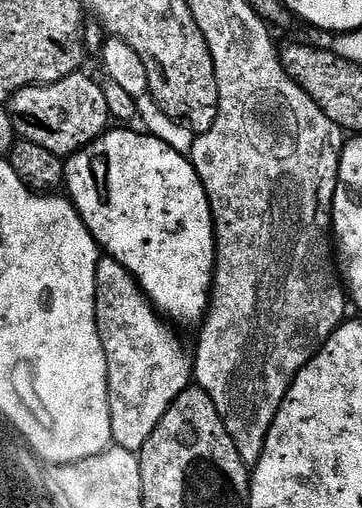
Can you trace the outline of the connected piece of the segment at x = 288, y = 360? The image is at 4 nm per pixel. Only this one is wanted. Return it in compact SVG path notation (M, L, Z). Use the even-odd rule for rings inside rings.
M274 56L271 60L266 62L244 62L239 64L236 68L236 73L231 68L223 68L221 65L214 65L213 71L217 79L217 119L211 124L211 128L205 134L196 135L192 140L193 147L187 150L188 157L193 163L195 172L199 176L199 180L203 184L203 188L207 192L207 200L209 201L209 207L211 212L215 213L217 210L241 210L241 266L215 266L213 271L213 289L209 295L209 309L205 312L205 317L200 323L199 329L201 329L201 335L197 338L197 355L194 353L191 358L191 365L195 375L196 385L200 386L202 390L207 392L207 396L211 396L211 400L215 404L215 408L219 412L219 416L223 420L223 424L227 428L227 436L231 436L231 440L235 444L235 448L239 452L239 456L246 464L246 467L252 468L256 466L259 456L263 452L263 444L265 443L265 437L267 432L271 428L271 424L275 420L277 415L277 409L279 404L284 400L285 394L289 390L289 385L293 383L293 377L304 368L307 359L310 357L311 349L309 345L313 342L313 333L317 330L317 325L321 322L321 313L325 310L325 297L329 294L329 277L335 274L335 262L332 257L325 258L325 242L321 239L321 230L317 227L317 209L321 206L321 165L325 162L325 149L329 146L329 137L335 133L335 127L330 122L328 116L321 111L319 104L315 104L315 100L311 100L311 96L307 96L307 92L298 82L290 80L288 74L285 73L285 69L281 66L280 57Z

